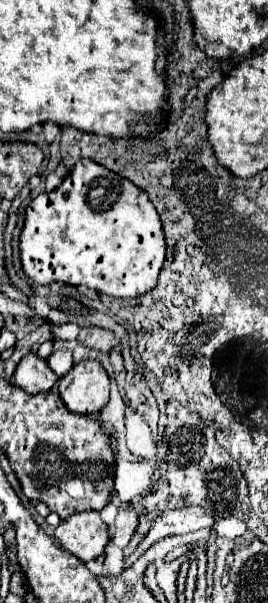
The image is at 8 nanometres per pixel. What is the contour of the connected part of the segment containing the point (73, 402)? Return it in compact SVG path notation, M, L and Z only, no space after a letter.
M95 360L79 362L59 380L59 394L69 412L77 416L99 414L109 402L109 376Z

